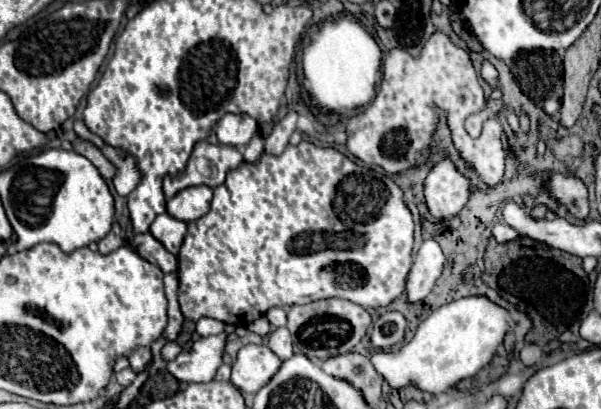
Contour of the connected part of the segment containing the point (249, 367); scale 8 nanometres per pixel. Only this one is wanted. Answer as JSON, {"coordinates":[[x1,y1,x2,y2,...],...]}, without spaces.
{"coordinates":[[244,345,232,365,232,383,240,391,260,391,282,367,282,359,266,345]]}

